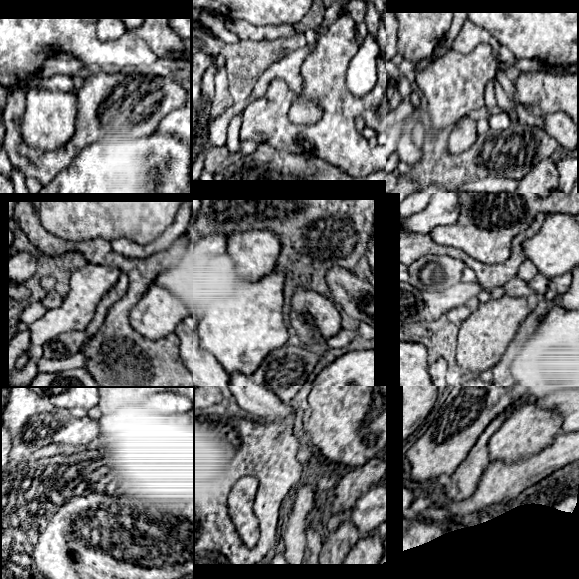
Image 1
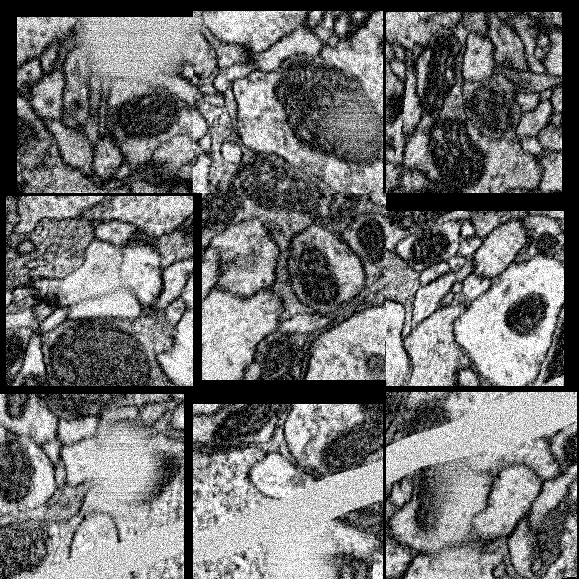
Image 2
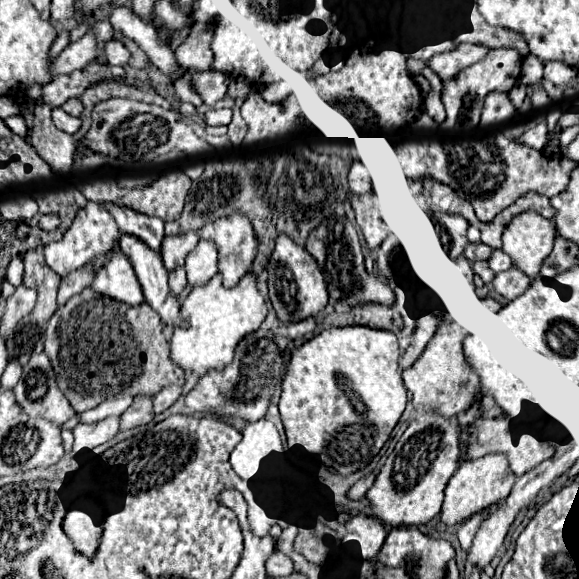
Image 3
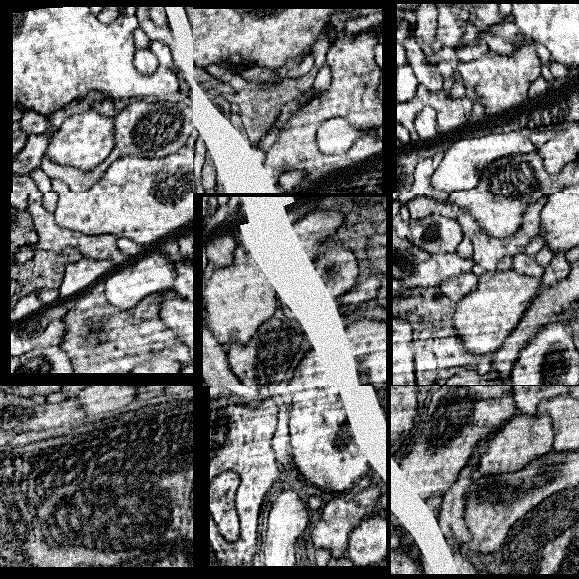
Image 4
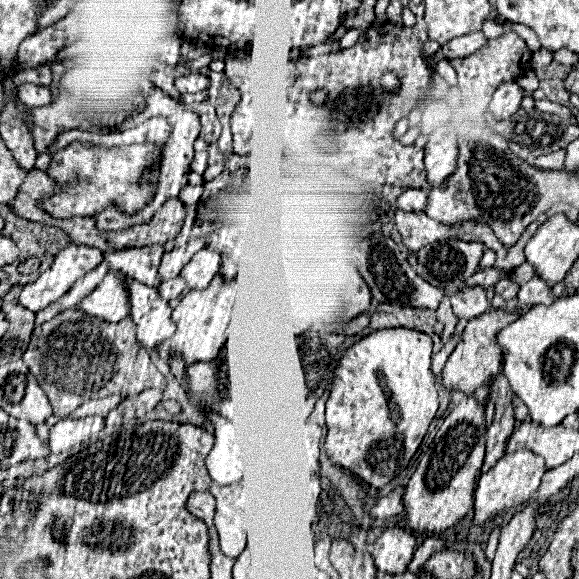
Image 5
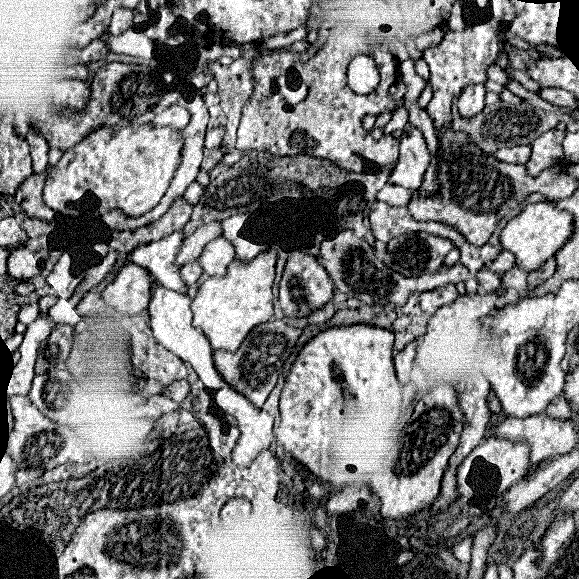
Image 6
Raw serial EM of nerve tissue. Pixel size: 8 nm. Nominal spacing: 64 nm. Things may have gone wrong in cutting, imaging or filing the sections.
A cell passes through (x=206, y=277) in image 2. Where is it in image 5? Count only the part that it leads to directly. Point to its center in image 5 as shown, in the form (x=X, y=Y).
(x=201, y=270)

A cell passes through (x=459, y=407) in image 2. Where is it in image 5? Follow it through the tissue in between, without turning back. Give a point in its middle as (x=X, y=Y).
(x=558, y=445)

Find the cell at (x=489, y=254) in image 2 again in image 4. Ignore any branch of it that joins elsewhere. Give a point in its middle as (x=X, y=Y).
(x=573, y=214)

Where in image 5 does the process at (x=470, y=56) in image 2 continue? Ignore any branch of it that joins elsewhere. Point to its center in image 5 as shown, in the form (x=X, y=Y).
(x=506, y=101)

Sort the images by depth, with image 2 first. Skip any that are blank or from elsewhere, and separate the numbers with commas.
2, 3, 5, 6, 1, 4

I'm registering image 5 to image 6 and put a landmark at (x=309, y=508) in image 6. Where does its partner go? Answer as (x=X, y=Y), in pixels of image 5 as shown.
(x=349, y=517)

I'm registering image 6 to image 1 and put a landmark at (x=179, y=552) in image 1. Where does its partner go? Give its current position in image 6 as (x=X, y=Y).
(x=173, y=552)

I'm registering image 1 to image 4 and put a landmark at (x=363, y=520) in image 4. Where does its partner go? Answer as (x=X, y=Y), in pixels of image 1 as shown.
(x=370, y=491)

